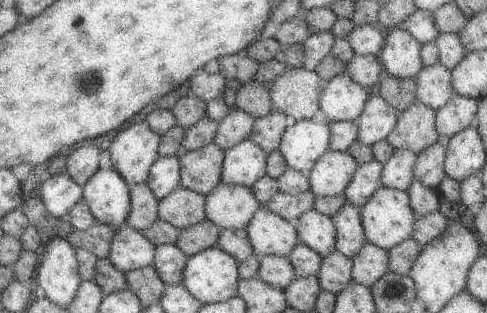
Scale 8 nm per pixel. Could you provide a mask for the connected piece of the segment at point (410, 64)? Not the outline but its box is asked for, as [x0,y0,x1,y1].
[375,31,422,78]

